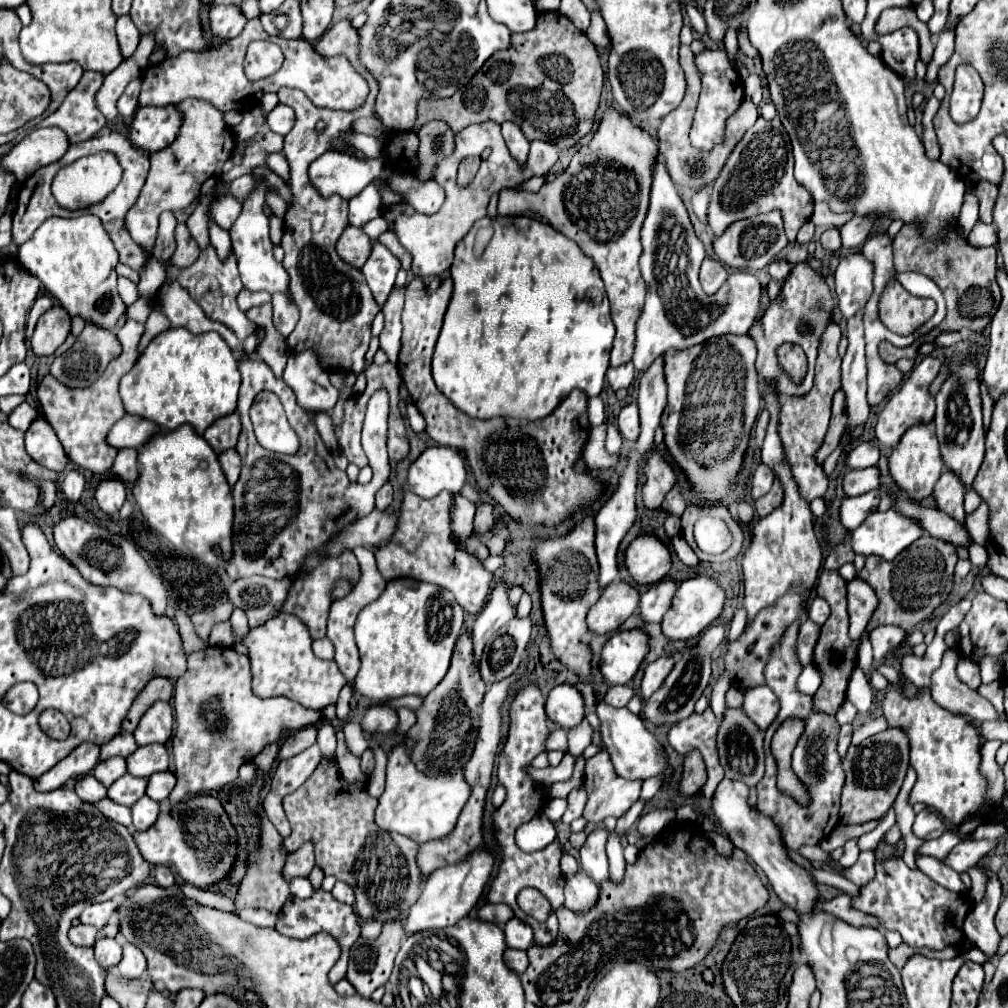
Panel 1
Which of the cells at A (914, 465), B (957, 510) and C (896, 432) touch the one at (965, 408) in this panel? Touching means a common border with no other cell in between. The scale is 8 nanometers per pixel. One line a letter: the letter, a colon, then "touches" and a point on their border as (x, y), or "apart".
A: touches (939, 444)
B: touches (957, 476)
C: touches (935, 406)

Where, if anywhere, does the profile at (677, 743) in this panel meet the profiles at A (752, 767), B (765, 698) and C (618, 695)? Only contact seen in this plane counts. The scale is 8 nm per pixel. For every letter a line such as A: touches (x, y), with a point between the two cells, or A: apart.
A: touches (717, 752)
B: apart
C: apart

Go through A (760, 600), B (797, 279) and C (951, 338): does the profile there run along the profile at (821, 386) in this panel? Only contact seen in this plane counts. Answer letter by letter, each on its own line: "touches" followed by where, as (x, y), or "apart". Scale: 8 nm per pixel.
A: touches (787, 456)
B: touches (814, 364)
C: apart

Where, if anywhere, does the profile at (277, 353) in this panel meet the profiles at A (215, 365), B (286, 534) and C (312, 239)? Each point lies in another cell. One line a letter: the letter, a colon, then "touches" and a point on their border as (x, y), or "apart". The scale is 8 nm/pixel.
A: apart
B: touches (268, 366)
C: touches (288, 346)

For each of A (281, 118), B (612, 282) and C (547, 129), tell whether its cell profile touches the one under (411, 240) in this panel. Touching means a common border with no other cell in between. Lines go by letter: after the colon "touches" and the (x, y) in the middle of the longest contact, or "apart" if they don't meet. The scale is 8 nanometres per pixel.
A: apart
B: touches (508, 187)
C: touches (478, 122)

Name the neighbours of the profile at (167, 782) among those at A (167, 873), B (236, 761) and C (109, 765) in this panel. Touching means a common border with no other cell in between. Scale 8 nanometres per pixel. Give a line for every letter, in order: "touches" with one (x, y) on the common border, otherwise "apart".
A: apart
B: touches (173, 788)
C: apart

